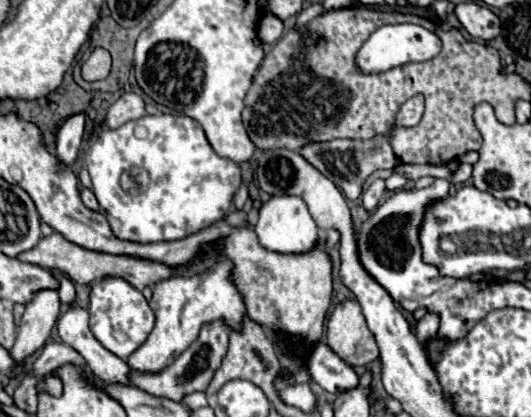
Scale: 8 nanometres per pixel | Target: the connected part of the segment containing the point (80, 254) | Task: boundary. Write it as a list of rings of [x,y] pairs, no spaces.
[[[58,232],[50,234],[48,238],[42,238],[38,242],[38,246],[34,246],[30,252],[22,252],[22,256],[18,256],[18,260],[20,262],[30,262],[30,264],[36,264],[36,266],[42,266],[42,268],[58,268],[60,272],[64,272],[70,280],[74,280],[78,284],[90,284],[94,280],[100,280],[102,276],[122,276],[124,280],[134,284],[134,288],[138,288],[138,290],[146,288],[146,286],[152,286],[160,280],[166,280],[176,272],[176,268],[170,268],[162,262],[136,258],[136,256],[106,254],[106,252],[96,252],[96,250],[82,248],[82,246],[66,240]]]

